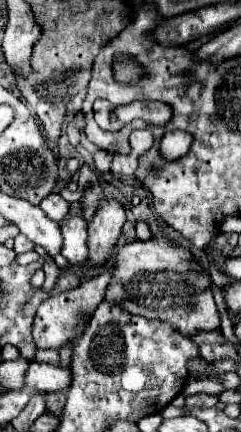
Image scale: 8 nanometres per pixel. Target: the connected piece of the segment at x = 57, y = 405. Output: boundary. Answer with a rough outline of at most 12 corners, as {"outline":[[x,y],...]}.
{"outline":[[63,392],[45,396],[47,412],[61,416],[67,396]]}

